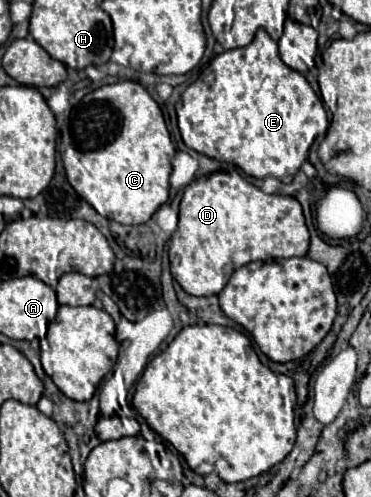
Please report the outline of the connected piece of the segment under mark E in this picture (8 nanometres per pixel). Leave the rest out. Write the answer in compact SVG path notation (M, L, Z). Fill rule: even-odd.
M258 30L256 38L248 46L218 54L210 62L210 66L198 76L198 80L182 92L180 102L176 104L176 114L182 140L188 148L214 160L232 162L248 176L274 176L280 182L292 182L302 162L308 160L308 150L312 142L319 134L328 130L328 115L322 100L316 96L302 74L290 70L280 60L278 44L264 30Z

